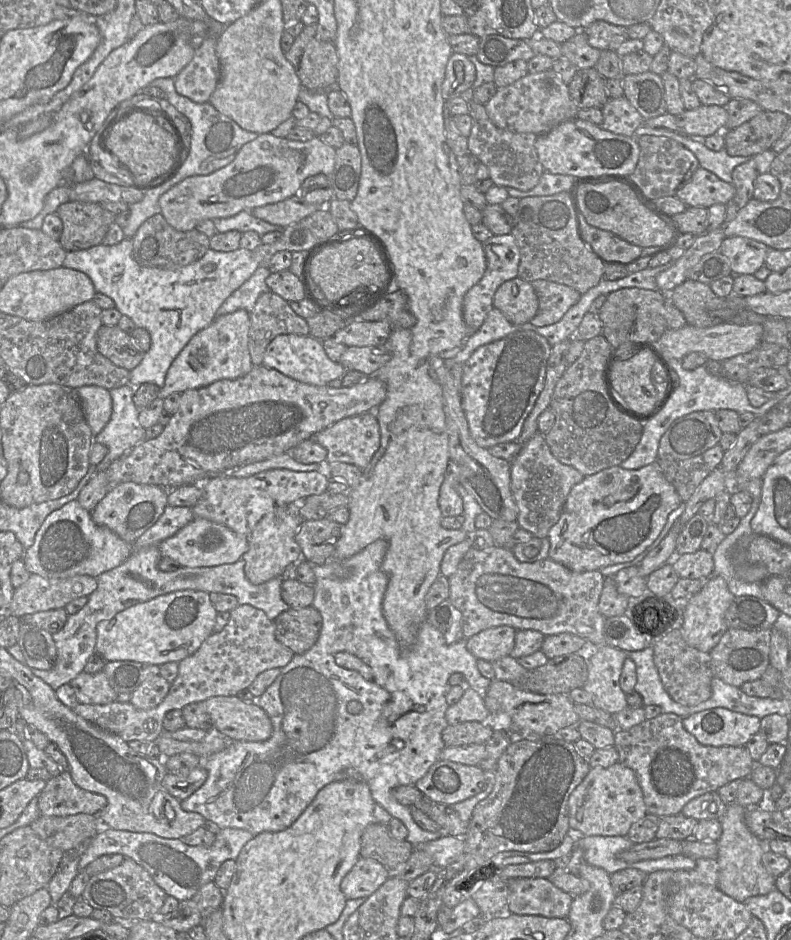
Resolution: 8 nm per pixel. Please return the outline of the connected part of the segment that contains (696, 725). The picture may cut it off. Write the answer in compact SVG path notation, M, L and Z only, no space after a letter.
M713 708L683 718L683 726L705 746L744 747L760 731L760 719L726 708Z

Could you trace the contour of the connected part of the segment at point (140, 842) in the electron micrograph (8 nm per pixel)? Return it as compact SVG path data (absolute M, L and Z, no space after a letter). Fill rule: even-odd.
M103 827L88 840L85 849L81 851L81 855L78 859L78 872L82 871L89 863L102 855L120 854L124 858L134 860L137 864L145 868L153 878L154 882L167 895L172 896L179 901L189 900L196 895L203 885L214 880L219 867L224 861L229 859L236 860L244 845L254 837L254 835L247 830L229 827L221 828L215 836L215 842L209 847L191 846L180 839L169 839L152 833L139 833Z

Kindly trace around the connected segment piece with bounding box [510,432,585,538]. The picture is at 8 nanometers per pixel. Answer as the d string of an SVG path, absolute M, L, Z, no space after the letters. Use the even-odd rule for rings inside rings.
M537 432L526 441L510 461L511 492L517 505L517 523L521 529L527 530L537 538L547 538L549 530L558 522L571 489L584 479L584 475L575 468L562 464L552 454L543 434Z

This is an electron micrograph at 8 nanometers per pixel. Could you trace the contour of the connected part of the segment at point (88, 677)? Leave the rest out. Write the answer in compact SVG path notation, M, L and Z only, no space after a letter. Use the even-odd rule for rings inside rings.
M83 671L69 685L74 689L79 703L108 704L117 700L130 701L130 696L117 694L104 671L94 674Z

